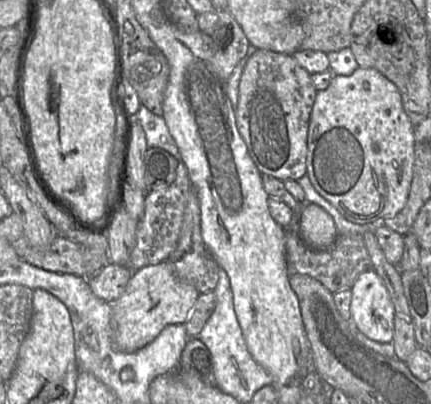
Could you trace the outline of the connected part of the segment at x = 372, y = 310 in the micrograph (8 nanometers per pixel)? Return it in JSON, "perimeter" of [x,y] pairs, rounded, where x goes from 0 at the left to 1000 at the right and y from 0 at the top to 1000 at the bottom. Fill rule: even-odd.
{"perimeter":[[[868,668],[831,681],[814,710],[814,795],[847,832],[882,849],[912,839],[914,755]]]}

